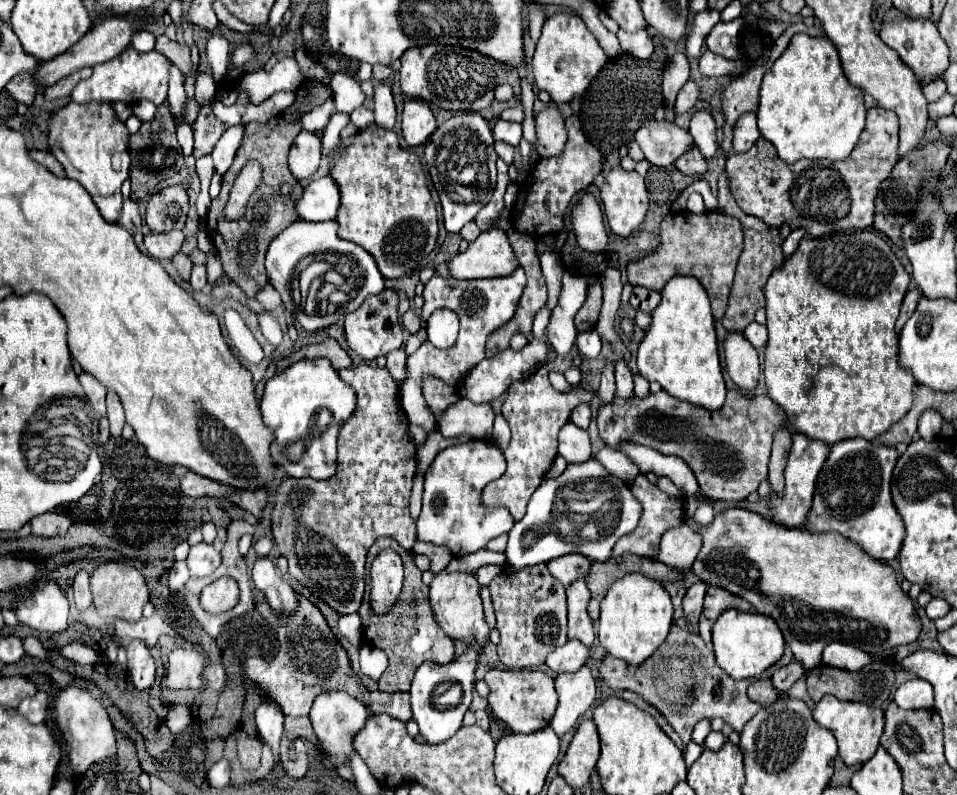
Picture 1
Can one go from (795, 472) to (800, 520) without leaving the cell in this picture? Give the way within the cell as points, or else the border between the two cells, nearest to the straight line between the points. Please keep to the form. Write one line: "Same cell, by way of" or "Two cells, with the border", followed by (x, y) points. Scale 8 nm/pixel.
Same cell, by way of (807, 503)

